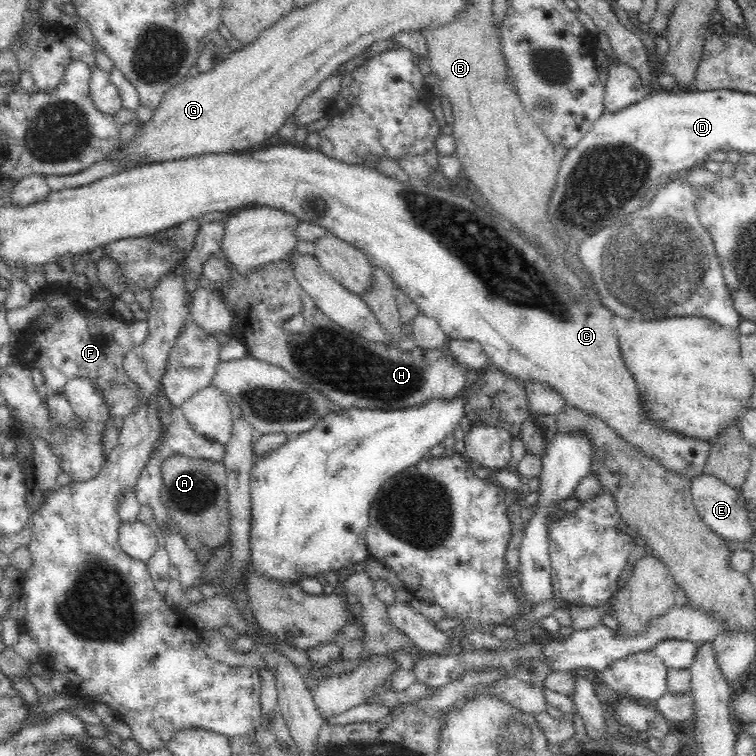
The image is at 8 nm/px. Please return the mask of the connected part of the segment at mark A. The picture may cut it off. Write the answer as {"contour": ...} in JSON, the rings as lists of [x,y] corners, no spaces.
{"contour":[[[174,455],[166,458],[161,464],[161,498],[167,508],[169,518],[178,526],[189,549],[197,554],[200,563],[205,564],[206,557],[216,551],[222,544],[229,541],[230,536],[230,509],[228,509],[229,494],[226,492],[227,474],[221,461],[192,458],[189,456]]]}

